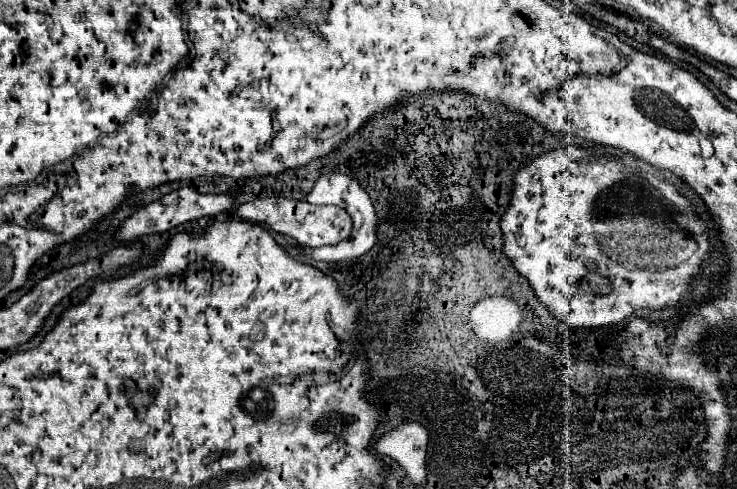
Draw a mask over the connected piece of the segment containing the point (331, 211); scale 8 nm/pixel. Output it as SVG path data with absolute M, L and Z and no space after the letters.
M257 198L253 202L241 204L237 208L237 212L241 218L245 218L249 222L265 224L271 230L287 234L287 236L295 238L299 244L309 246L309 248L337 244L339 240L349 236L351 224L353 224L351 216L341 206L313 206L309 202L297 202L291 198Z

